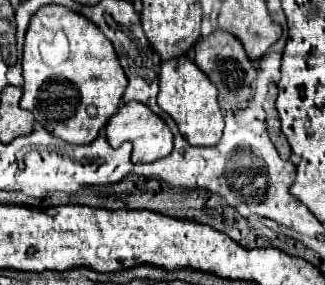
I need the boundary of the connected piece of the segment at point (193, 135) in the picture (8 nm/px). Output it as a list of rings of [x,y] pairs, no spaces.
[[[180,56],[160,66],[160,94],[158,106],[178,124],[180,134],[194,146],[218,144],[224,130],[224,116],[218,106],[218,90],[210,78],[198,70],[198,66],[188,58]]]

